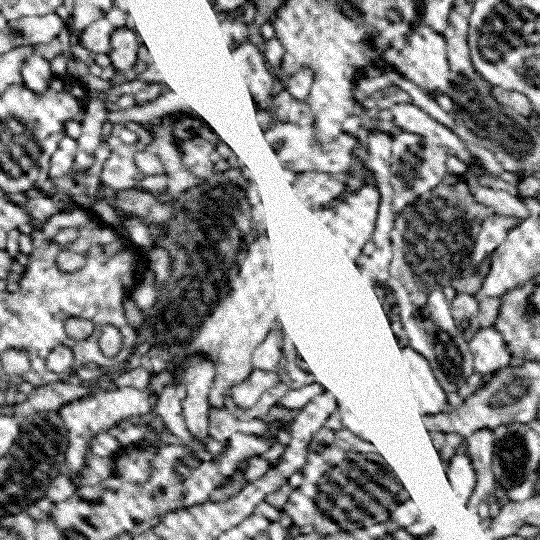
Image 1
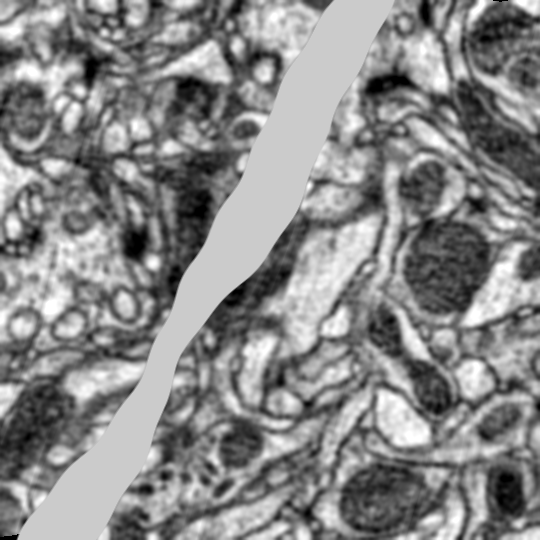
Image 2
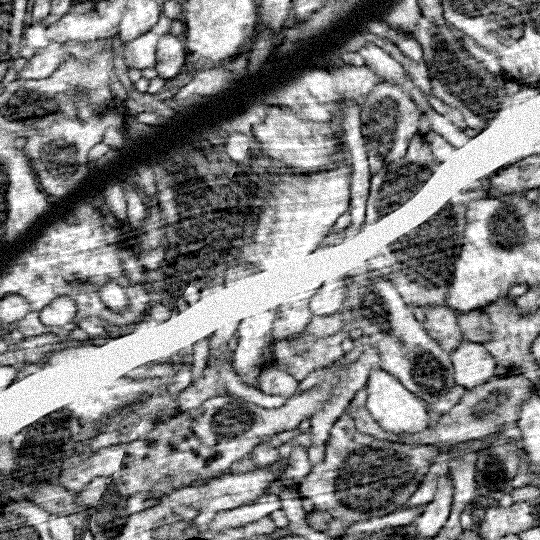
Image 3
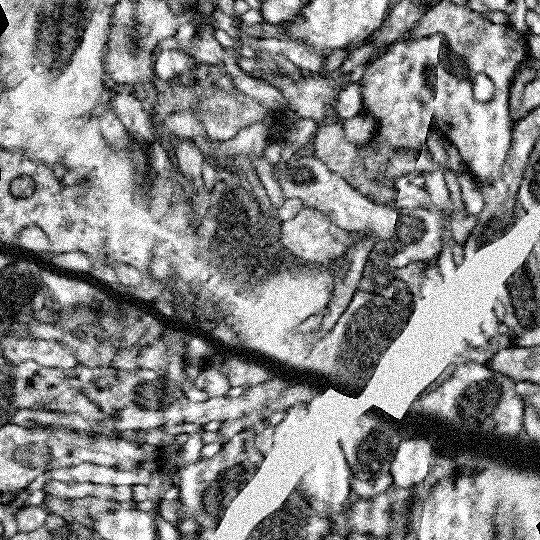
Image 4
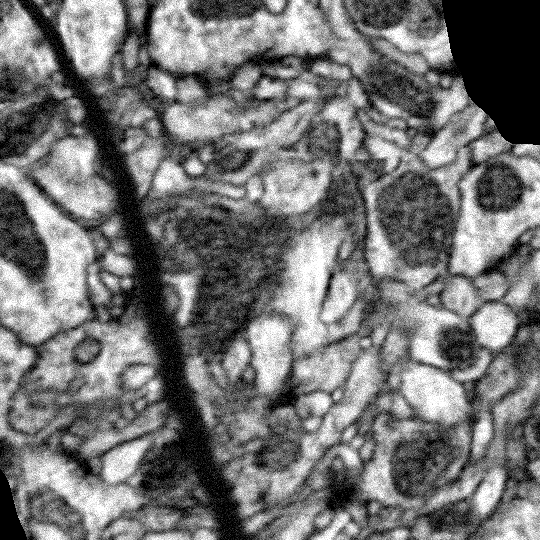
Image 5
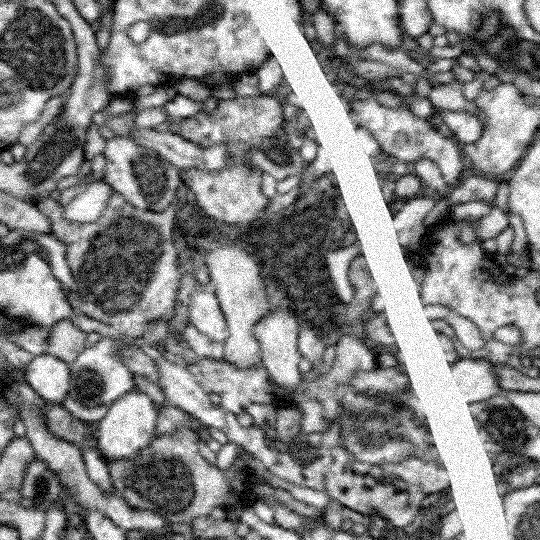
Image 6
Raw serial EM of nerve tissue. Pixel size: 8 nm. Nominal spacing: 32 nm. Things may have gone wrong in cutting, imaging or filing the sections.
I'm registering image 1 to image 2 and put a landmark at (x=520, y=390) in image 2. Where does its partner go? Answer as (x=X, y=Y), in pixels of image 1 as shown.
(x=532, y=365)

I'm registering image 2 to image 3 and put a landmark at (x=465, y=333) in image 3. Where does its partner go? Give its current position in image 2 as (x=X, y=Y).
(x=468, y=350)

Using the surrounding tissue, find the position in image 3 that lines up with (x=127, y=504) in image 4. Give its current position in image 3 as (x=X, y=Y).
(x=276, y=534)

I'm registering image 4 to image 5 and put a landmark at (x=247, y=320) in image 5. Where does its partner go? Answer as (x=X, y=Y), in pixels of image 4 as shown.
(x=223, y=320)

